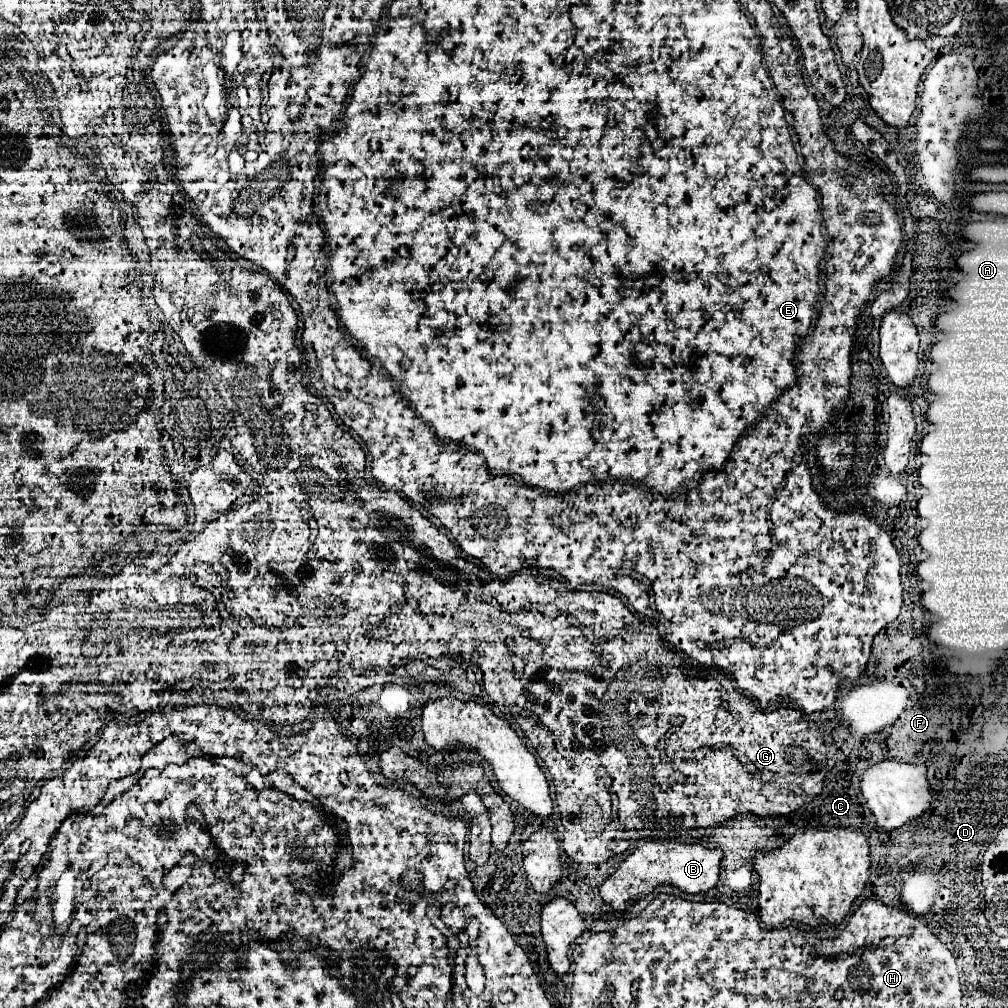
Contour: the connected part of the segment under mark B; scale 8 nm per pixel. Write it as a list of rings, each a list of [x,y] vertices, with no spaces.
[[[645,840],[641,848],[631,852],[621,866],[615,870],[611,878],[607,878],[601,886],[601,898],[613,906],[617,912],[625,912],[629,904],[645,898],[657,886],[669,884],[681,892],[699,894],[717,886],[723,852],[721,849],[701,848],[701,846],[685,846],[675,840]]]

